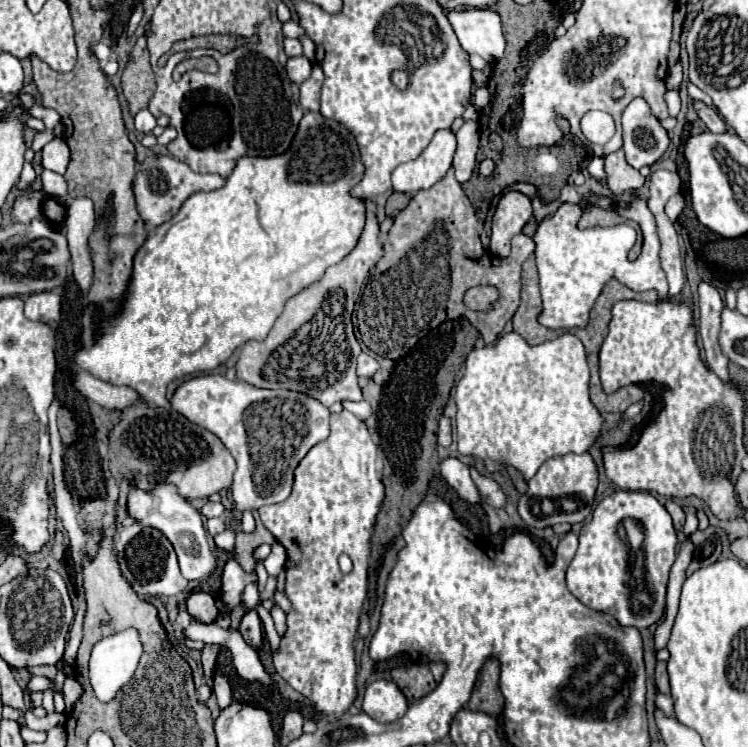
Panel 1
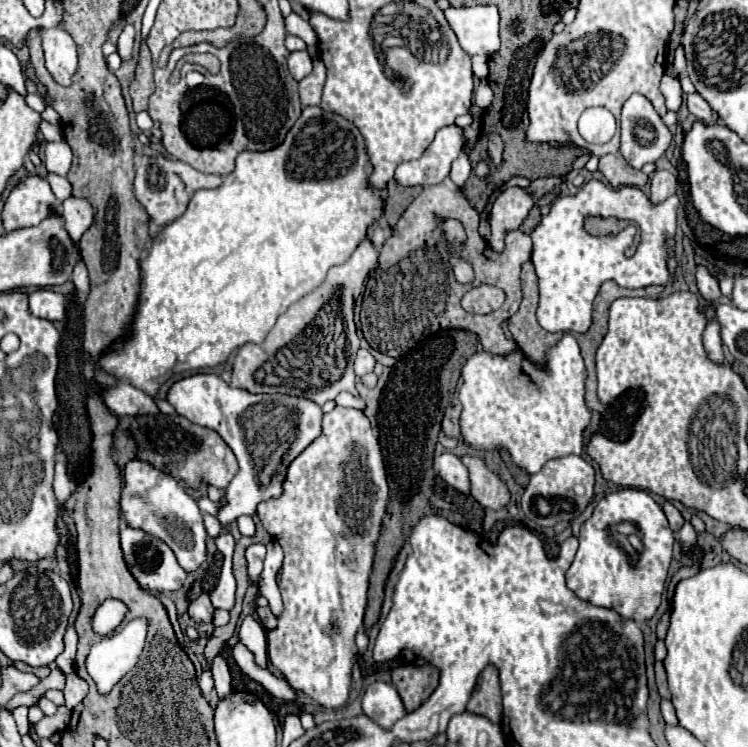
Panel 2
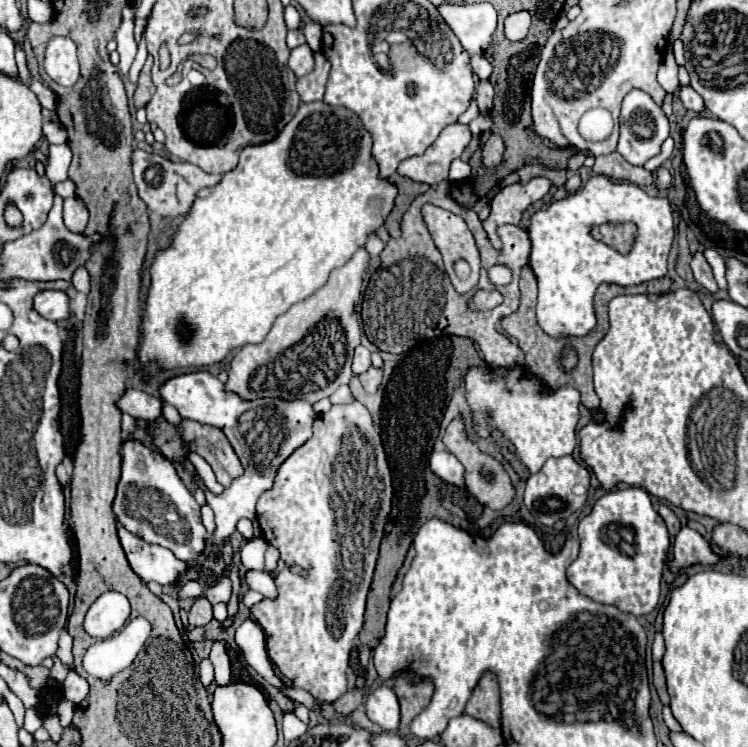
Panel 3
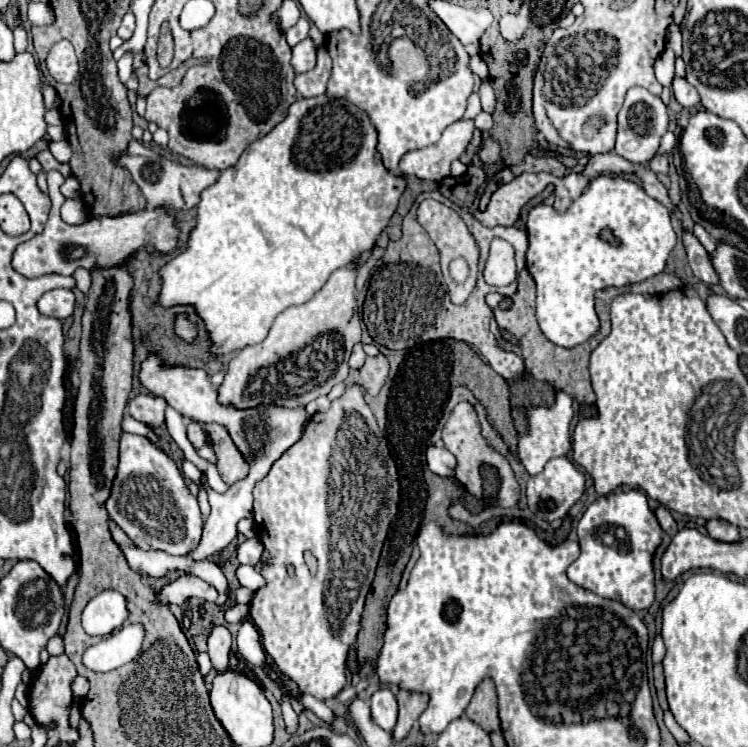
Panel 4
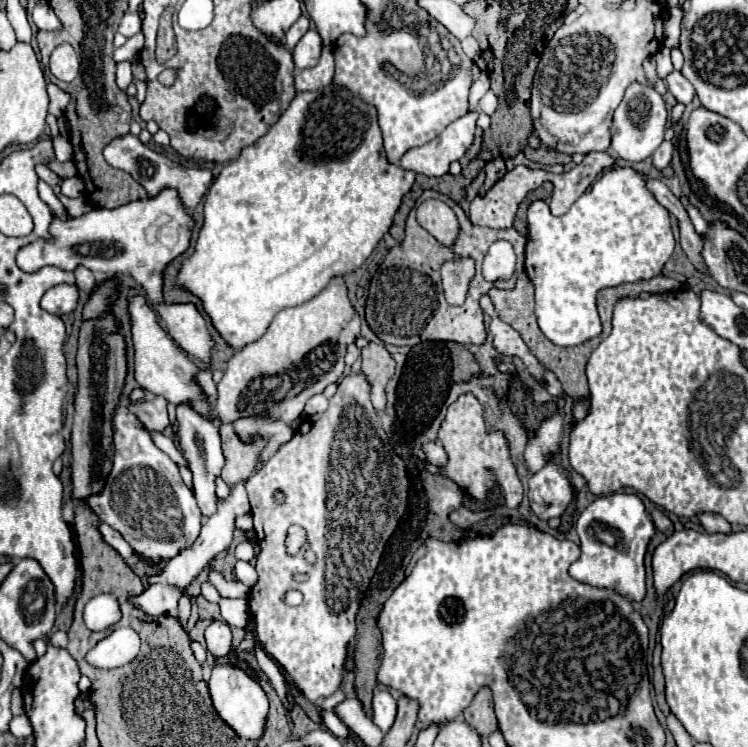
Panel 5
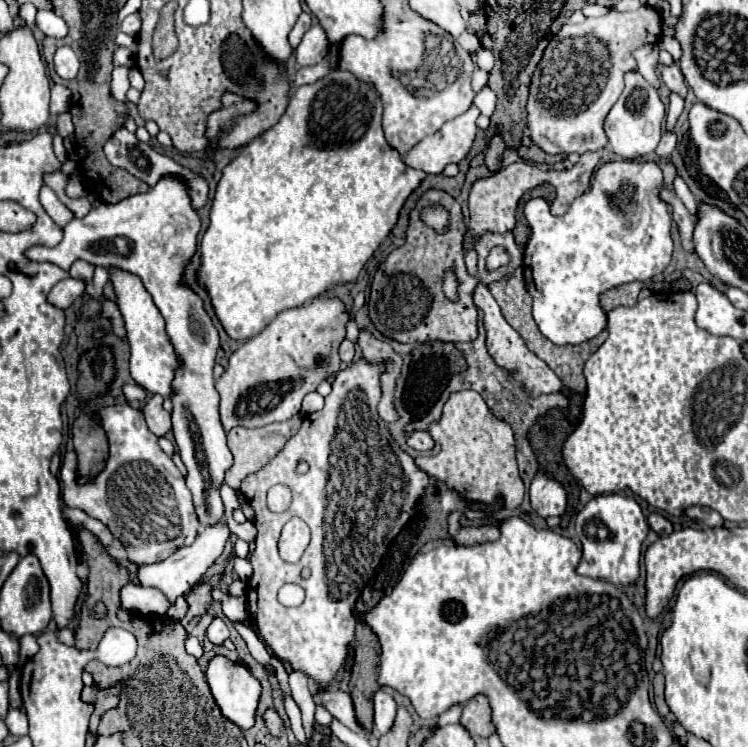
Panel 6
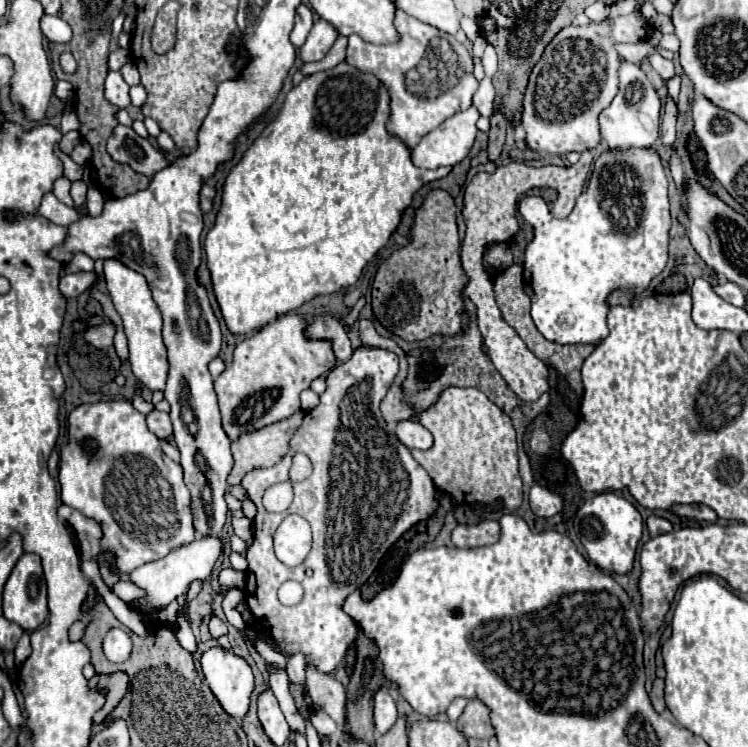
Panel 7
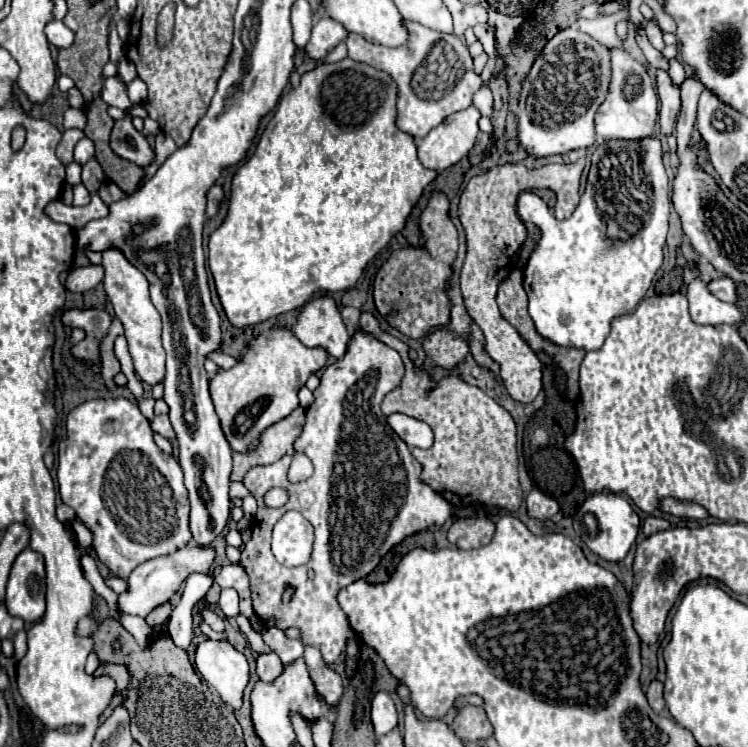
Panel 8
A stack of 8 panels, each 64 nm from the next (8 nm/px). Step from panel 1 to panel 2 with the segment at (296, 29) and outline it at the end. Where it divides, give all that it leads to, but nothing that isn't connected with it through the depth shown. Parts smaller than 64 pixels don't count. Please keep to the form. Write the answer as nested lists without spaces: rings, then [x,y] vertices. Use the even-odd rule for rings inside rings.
[[[290,12],[286,16],[286,31],[288,34],[300,37],[308,46],[317,45],[318,39],[312,26],[306,20],[302,20],[296,12]]]

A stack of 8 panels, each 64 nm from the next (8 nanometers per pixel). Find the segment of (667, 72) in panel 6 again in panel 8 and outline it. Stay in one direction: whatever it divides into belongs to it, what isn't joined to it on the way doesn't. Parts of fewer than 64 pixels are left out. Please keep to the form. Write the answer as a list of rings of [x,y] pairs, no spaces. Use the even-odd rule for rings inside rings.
[[[636,28],[636,30],[634,30],[634,38],[636,38],[640,50],[644,52],[646,60],[648,60],[654,68],[664,68],[664,70],[668,70],[668,60],[650,44],[650,40],[648,40],[648,36],[646,36],[646,32],[644,32],[644,28]]]

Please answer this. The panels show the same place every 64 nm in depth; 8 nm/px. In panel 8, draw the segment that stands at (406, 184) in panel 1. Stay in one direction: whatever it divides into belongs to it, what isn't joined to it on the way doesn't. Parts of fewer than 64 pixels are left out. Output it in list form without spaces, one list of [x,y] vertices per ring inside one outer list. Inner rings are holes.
[[[470,106],[454,112],[418,144],[418,158],[430,170],[446,170],[462,160],[476,142],[480,112]]]

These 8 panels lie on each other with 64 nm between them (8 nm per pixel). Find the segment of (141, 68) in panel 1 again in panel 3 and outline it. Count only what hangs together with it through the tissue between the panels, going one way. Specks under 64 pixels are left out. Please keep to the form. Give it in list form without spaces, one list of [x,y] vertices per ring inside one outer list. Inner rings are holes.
[[[152,58],[146,60],[146,64],[144,64],[142,72],[140,72],[140,78],[138,78],[138,88],[134,92],[134,104],[136,104],[136,108],[146,106],[146,102],[152,98],[152,94],[156,90],[152,80],[150,80],[150,66],[152,66]]]

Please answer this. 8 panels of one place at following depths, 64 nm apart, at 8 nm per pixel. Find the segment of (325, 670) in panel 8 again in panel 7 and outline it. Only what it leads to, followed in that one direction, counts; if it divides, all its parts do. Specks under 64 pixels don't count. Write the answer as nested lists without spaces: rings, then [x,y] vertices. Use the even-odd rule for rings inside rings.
[[[306,664],[306,684],[308,694],[318,710],[324,710],[338,726],[344,724],[344,704],[346,704],[346,692],[344,686],[324,672],[316,672],[316,664]]]

